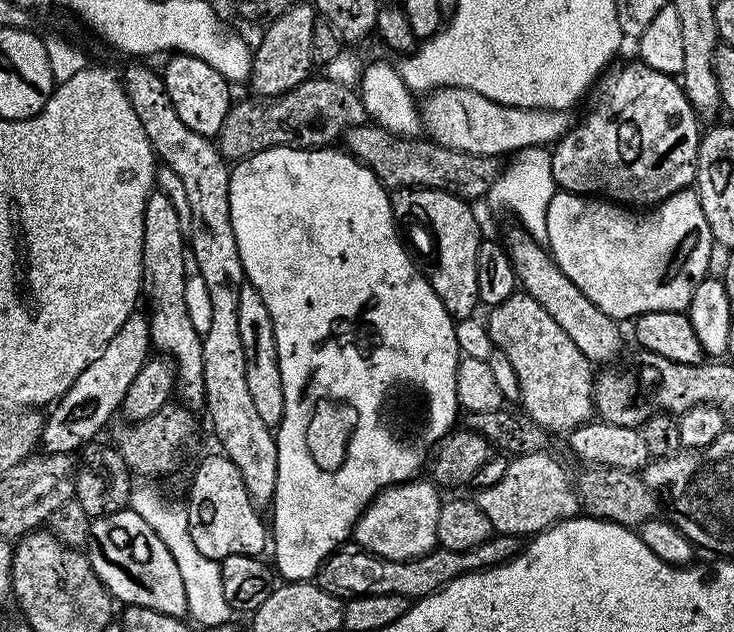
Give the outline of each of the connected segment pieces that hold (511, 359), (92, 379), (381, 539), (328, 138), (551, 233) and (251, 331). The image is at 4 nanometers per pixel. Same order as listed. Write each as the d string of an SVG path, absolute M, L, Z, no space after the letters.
M517 290L487 315L493 345L506 357L508 364L514 366L514 374L518 374L518 400L524 403L522 411L549 434L570 434L589 423L596 410L596 400L592 397L596 389L594 364L574 346L570 334L566 334L566 330L546 314L543 306L523 290Z
M134 311L122 326L118 326L118 334L106 342L106 350L102 350L102 354L98 354L98 358L94 358L78 378L74 378L63 396L51 405L52 413L49 411L44 421L43 451L76 454L85 444L93 443L99 437L96 435L107 426L108 419L121 411L126 392L148 361L151 348L148 316L143 311Z
M417 478L407 484L394 484L385 488L365 508L354 529L354 540L360 543L357 545L363 551L371 552L373 556L380 556L384 560L413 560L437 547L442 492L435 483L425 480Z
M324 74L318 76L303 80L294 90L283 92L281 96L237 99L226 114L218 137L224 159L239 162L271 148L322 148L333 143L332 136L343 137L349 128L369 119L355 87Z
M558 190L550 198L550 210L546 210L546 234L548 235L546 247L552 253L556 265L566 274L566 278L570 278L570 282L574 282L574 286L578 286L578 290L582 290L582 294L586 294L586 298L590 298L590 302L594 302L594 306L598 306L598 310L602 310L602 314L606 314L617 322L625 322L624 320L628 319L628 321L631 321L644 312L657 312L658 310L685 311L690 298L694 298L694 290L698 286L698 282L702 282L709 275L708 263L712 260L712 248L714 249L710 226L706 226L706 214L702 214L700 195L694 190L676 192L670 199L649 207L647 210L629 210L619 203L609 202L604 198L593 198L588 194Z
M251 286L240 289L238 298L238 331L242 333L242 350L246 350L246 383L254 401L258 418L270 426L279 426L286 410L286 394L282 394L282 370L278 370L278 346L274 342L274 322L262 294Z

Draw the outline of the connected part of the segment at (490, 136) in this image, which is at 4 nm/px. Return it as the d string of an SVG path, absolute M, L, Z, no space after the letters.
M465 87L435 89L421 101L420 109L423 129L436 144L462 153L497 158L524 148L553 145L572 128L570 114L565 109L511 107Z

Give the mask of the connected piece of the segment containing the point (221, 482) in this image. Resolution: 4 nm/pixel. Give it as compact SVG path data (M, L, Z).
M223 454L208 456L196 468L192 476L192 485L188 488L188 528L186 535L206 554L206 558L222 561L230 554L246 554L260 556L264 547L269 547L270 532L266 527L266 520L259 516L257 505L252 503L246 484L242 482L242 474L238 474L238 466L230 462L230 458Z

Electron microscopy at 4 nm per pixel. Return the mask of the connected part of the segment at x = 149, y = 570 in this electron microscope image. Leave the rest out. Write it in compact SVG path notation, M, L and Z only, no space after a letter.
M131 507L93 519L86 555L90 566L94 566L94 574L98 574L113 601L120 603L121 600L124 606L146 606L167 616L188 616L186 586L182 582L178 562L174 562L174 554L170 554L163 535Z

